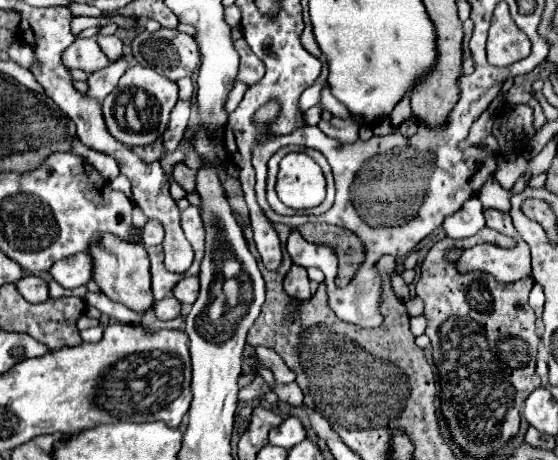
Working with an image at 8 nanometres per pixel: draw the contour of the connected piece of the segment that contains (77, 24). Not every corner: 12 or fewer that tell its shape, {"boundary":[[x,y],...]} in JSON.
{"boundary":[[78,16],[70,22],[72,34],[102,26],[102,18]]}

